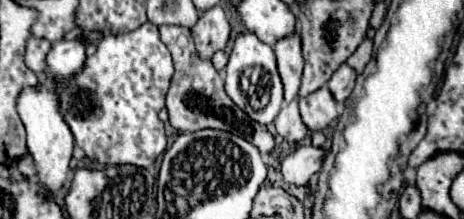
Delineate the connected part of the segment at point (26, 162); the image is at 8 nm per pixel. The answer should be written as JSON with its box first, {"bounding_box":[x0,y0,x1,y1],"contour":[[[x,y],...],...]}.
{"bounding_box":[16,154,36,178],"contour":[[[30,154],[22,156],[18,162],[16,162],[16,168],[26,176],[26,178],[34,178],[36,176],[36,166],[34,166],[34,160]]]}

